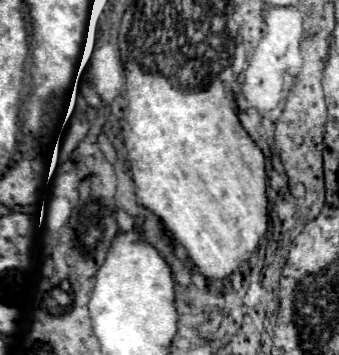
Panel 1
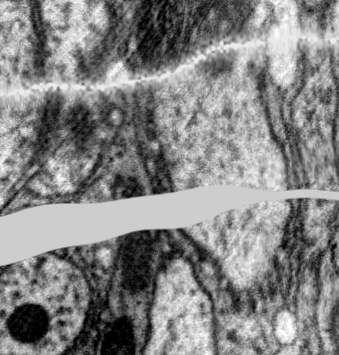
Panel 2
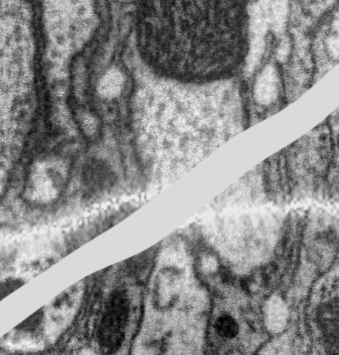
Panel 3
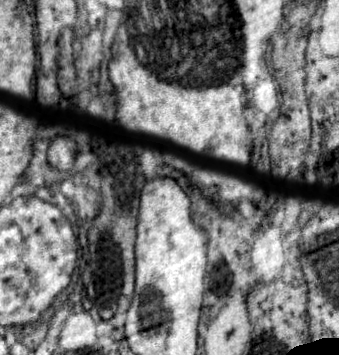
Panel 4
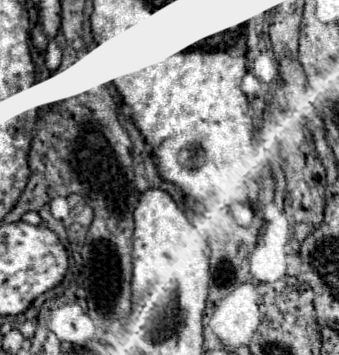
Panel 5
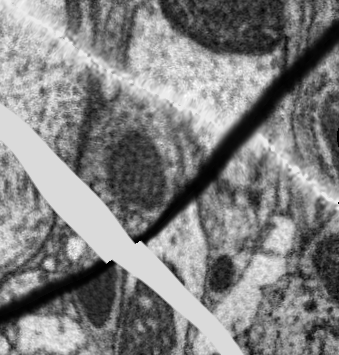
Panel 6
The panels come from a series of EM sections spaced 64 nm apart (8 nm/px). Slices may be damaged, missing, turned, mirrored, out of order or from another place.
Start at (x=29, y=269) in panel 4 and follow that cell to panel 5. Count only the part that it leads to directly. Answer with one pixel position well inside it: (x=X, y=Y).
(x=17, y=262)

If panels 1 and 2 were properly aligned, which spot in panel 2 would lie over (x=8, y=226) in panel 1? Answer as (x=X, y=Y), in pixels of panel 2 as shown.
(x=27, y=267)

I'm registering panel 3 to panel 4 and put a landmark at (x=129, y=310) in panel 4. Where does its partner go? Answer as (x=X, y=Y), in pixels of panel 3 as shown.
(x=131, y=339)

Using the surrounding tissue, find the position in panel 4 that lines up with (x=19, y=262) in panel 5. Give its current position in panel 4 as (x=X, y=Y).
(x=26, y=252)

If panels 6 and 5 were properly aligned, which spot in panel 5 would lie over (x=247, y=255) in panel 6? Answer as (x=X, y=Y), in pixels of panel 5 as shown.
(x=245, y=249)

